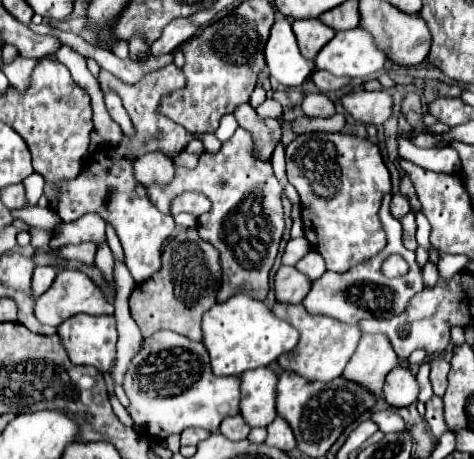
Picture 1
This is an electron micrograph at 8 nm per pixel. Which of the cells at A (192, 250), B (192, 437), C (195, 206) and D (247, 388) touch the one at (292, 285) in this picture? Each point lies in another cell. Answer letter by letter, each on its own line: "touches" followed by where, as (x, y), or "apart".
A: apart
B: apart
C: apart
D: apart

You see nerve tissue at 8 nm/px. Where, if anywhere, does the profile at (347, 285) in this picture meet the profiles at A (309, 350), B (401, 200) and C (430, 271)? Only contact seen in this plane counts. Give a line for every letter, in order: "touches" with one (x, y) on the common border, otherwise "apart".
A: touches (329, 316)
B: touches (390, 209)
C: touches (422, 277)

